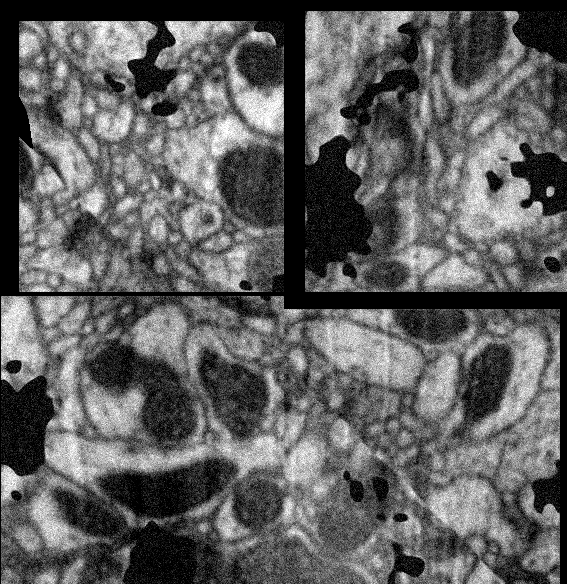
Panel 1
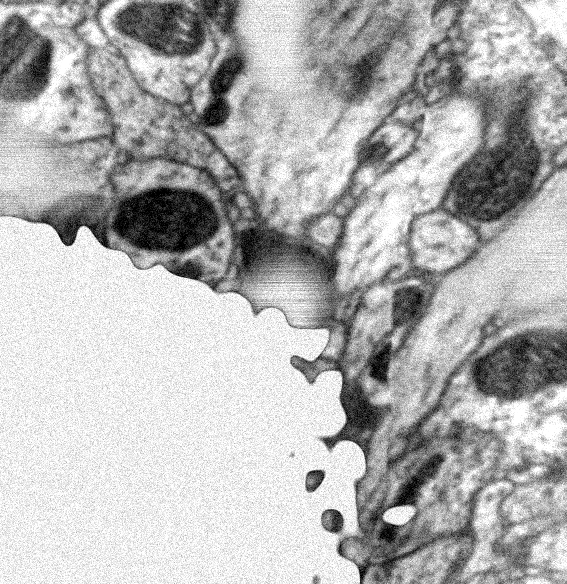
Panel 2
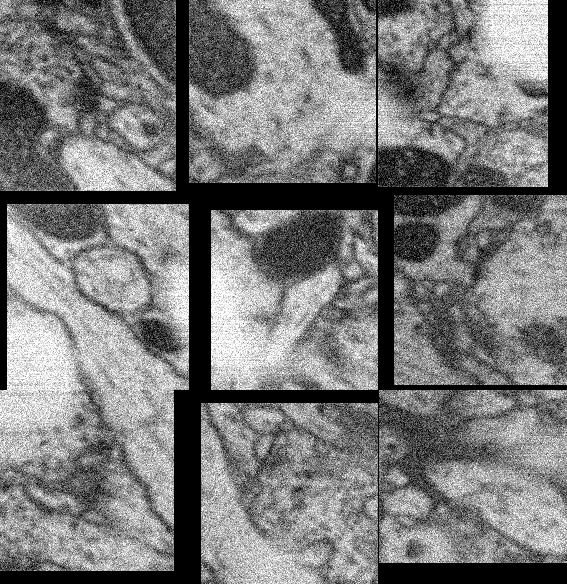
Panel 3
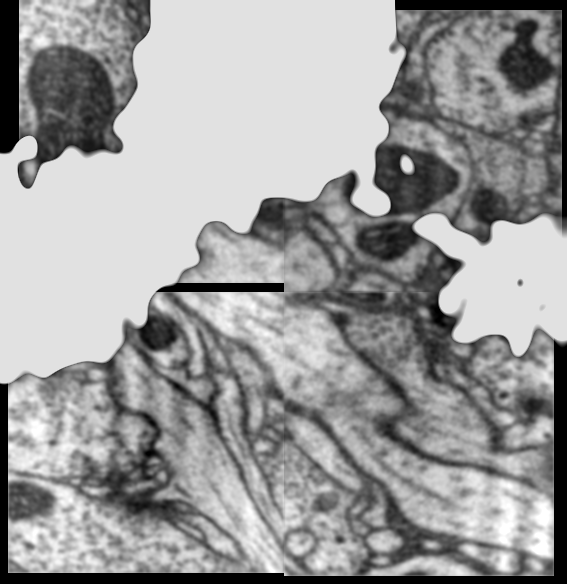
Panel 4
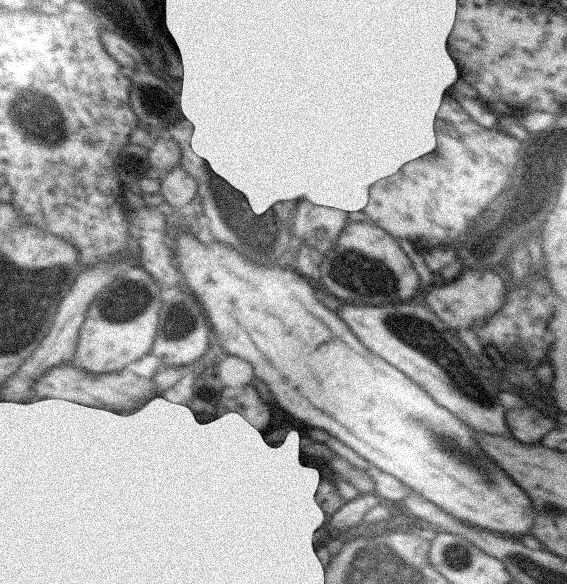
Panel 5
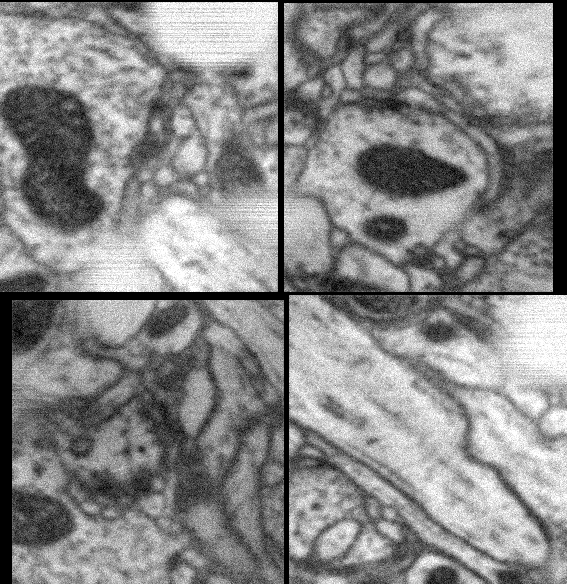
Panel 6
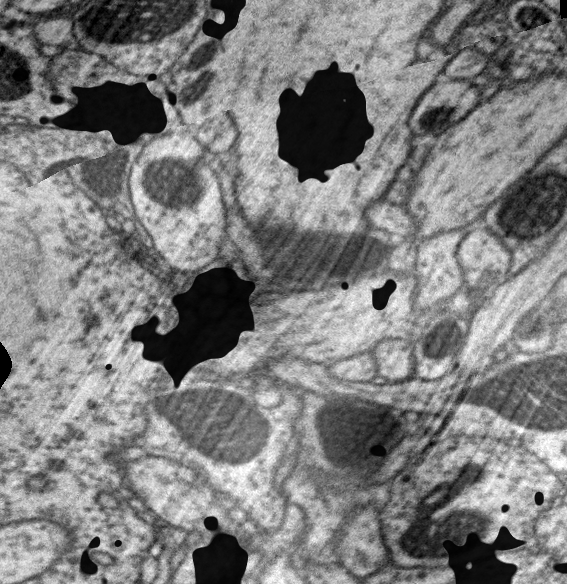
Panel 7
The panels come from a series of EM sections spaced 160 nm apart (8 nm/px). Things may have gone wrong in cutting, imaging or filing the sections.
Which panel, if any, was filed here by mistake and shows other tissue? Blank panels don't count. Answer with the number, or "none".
1

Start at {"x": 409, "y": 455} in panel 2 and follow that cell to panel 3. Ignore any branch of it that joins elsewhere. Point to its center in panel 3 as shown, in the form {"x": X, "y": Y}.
{"x": 108, "y": 488}

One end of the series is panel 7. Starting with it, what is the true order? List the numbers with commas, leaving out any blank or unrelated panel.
7, 2, 3, 4, 6, 5

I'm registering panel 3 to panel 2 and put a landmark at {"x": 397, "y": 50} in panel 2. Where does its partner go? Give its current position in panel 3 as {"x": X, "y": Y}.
{"x": 156, "y": 42}

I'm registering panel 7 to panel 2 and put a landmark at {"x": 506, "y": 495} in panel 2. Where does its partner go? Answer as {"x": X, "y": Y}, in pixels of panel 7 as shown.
{"x": 548, "y": 515}

